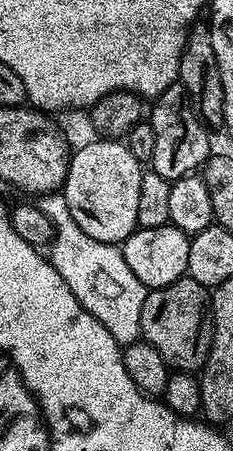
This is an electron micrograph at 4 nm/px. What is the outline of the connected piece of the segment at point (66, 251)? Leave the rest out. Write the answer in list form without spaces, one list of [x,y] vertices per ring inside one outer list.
[[[64,199],[46,201],[49,202],[44,203],[41,211],[53,223],[55,230],[55,236],[47,249],[47,256],[55,271],[59,273],[63,283],[67,283],[71,295],[75,295],[81,306],[103,327],[107,327],[118,346],[130,345],[141,336],[141,312],[147,292],[145,285],[135,279],[118,246],[99,243],[78,227],[75,219],[71,219],[71,211]]]

